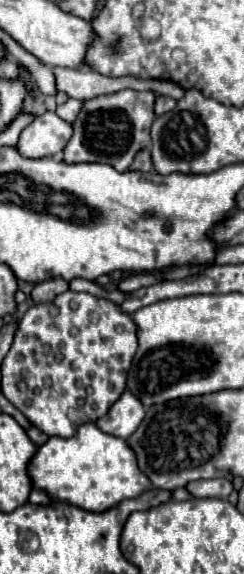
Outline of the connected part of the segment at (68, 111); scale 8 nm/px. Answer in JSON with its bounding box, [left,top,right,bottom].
[56,99,82,123]

